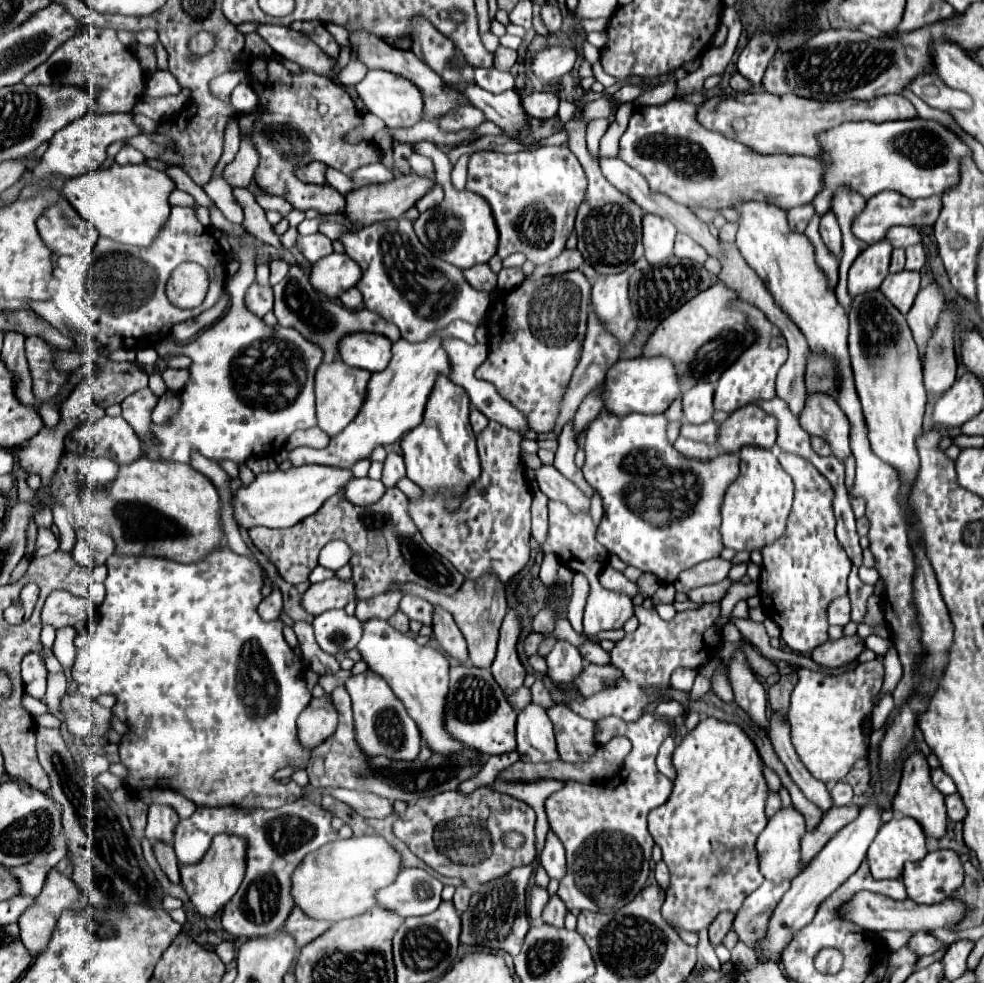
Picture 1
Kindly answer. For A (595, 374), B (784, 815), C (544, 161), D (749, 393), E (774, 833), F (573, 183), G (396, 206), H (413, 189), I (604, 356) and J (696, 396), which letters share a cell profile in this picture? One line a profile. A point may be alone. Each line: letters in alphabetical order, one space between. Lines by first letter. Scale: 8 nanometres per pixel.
A I
B E
C F
D
G H
J

